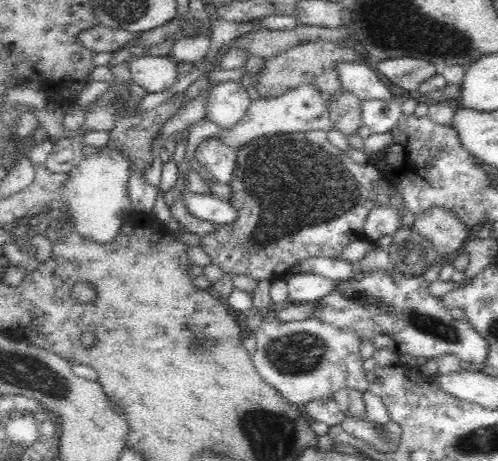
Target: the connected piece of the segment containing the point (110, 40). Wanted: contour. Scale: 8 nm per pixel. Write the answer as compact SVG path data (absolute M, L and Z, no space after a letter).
M98 24L92 28L86 28L82 32L76 34L76 43L84 45L84 47L98 52L114 52L120 46L124 46L126 42L130 42L136 33L123 30L114 30Z

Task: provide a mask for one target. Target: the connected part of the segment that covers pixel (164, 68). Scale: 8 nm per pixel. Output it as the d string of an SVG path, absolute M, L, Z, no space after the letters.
M132 55L126 60L126 66L132 82L148 93L163 91L177 82L176 64L170 55Z

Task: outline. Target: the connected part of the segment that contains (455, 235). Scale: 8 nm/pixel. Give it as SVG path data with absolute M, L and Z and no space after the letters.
M438 206L415 215L412 226L422 238L432 242L445 259L462 251L463 244L472 235L452 211Z

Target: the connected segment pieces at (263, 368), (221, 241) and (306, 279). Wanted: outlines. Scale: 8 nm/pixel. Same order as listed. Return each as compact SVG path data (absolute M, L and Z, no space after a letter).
M269 306L268 312L256 330L256 354L251 356L252 364L260 378L278 391L282 398L289 404L302 406L314 399L330 398L337 390L349 388L364 392L368 388L366 375L362 371L362 362L359 348L361 341L350 330L339 330L332 324L325 324L314 319L293 322L279 322L275 318L275 312L279 306Z
M326 131L284 132L272 134L272 136L260 136L260 138L250 140L248 144L244 144L244 146L240 146L240 148L236 148L234 151L236 151L236 158L238 160L236 160L236 168L232 170L232 178L230 178L230 182L226 182L226 185L230 185L230 189L232 189L232 196L228 198L228 204L238 211L238 218L232 220L230 224L216 224L216 230L200 235L200 243L198 244L209 257L210 263L222 269L224 275L229 275L233 278L238 275L248 276L257 282L265 279L282 279L290 271L294 263L312 257L340 259L342 251L348 244L365 238L362 224L366 220L366 214L375 207L374 201L370 199L370 188L372 188L372 182L382 176L376 165L372 163L363 165L354 162L350 156L344 154L337 146L334 146L328 140Z
M300 274L286 281L289 303L314 303L336 287L337 282L316 274Z

